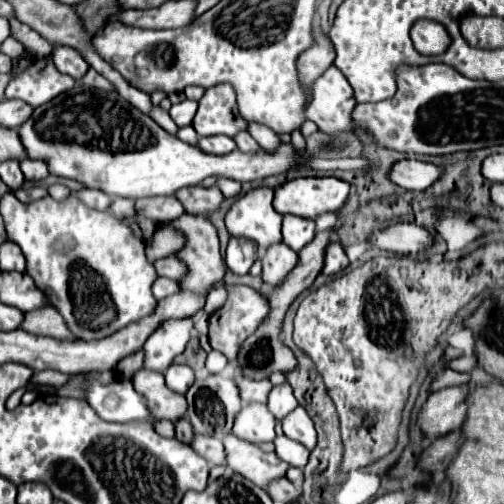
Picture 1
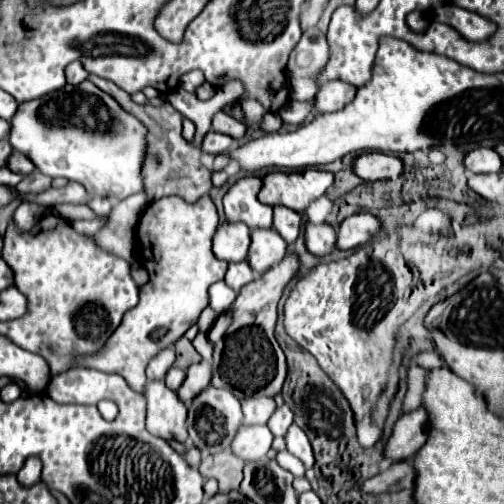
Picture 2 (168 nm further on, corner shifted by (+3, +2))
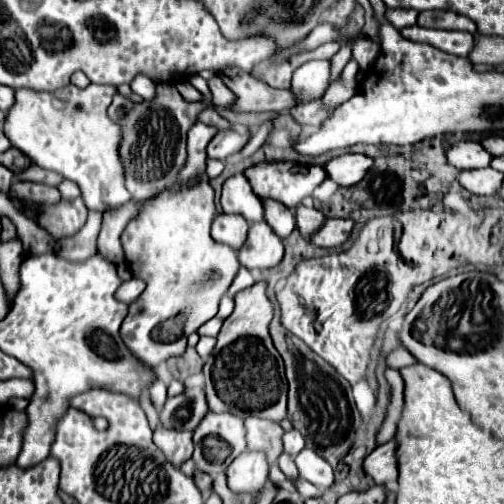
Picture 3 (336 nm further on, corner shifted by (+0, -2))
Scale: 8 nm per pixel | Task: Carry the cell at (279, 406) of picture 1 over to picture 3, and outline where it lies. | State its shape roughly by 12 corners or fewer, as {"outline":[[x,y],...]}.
{"outline":[[295,429],[283,433],[283,447],[295,455],[305,447],[305,439]]}

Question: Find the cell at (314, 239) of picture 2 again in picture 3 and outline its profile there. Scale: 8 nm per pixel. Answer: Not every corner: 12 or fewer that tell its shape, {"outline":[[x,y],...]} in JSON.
{"outline":[[315,207],[297,209],[297,229],[311,237],[325,217]]}

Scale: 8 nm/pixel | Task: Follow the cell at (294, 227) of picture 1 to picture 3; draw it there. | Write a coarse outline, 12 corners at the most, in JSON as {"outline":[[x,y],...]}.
{"outline":[[265,199],[265,221],[281,237],[289,237],[295,213],[283,203]]}

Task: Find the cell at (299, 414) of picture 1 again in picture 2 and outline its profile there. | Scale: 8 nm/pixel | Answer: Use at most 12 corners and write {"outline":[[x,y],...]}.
{"outline":[[296,423],[288,429],[288,451],[306,469],[314,465],[308,437]]}

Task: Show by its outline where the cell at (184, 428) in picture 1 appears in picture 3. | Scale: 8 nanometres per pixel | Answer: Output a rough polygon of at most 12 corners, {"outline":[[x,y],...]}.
{"outline":[[195,469],[193,479],[203,493],[211,491],[211,475]]}

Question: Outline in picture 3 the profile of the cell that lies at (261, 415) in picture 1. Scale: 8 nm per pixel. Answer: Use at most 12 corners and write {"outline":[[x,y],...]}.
{"outline":[[243,451],[227,469],[235,493],[267,483],[267,455]]}

